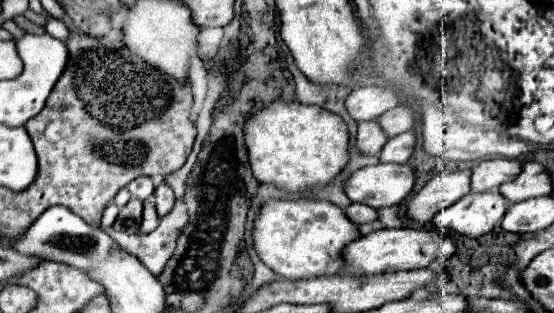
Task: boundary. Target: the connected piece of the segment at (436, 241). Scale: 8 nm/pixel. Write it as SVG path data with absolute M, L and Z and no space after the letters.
M416 228L378 230L350 242L344 250L348 272L352 274L382 274L382 272L396 272L396 270L428 268L436 258L450 258L454 254L456 254L454 238L446 240L436 230L416 230Z

